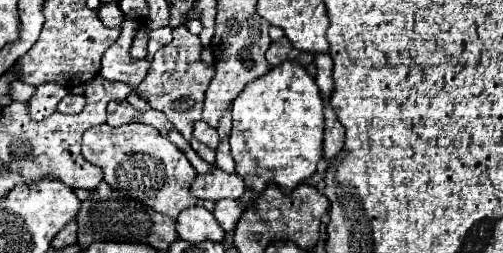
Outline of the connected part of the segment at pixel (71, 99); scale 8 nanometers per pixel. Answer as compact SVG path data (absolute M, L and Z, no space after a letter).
M66 95L60 103L58 103L58 111L60 113L80 113L86 105L86 99L82 95Z

